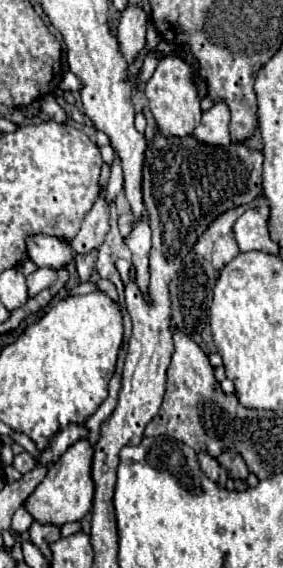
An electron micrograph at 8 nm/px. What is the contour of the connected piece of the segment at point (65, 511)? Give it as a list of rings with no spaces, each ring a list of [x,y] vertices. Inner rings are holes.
[[[82,438],[58,458],[58,462],[48,470],[46,478],[30,494],[26,502],[26,508],[34,516],[34,520],[44,522],[44,524],[62,526],[66,522],[76,522],[84,518],[84,514],[92,508],[92,500],[94,500],[92,456],[94,456],[92,444],[86,438]]]

